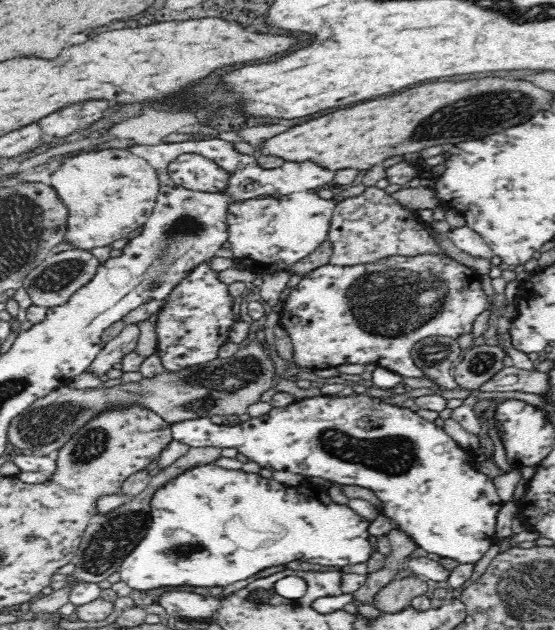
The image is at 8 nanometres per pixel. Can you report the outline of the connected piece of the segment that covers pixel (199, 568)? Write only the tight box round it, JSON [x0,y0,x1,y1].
[119,463,376,592]

